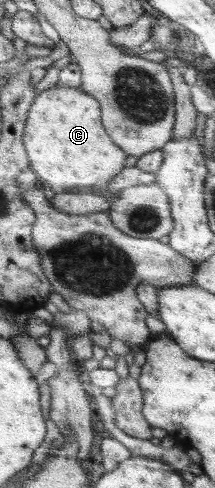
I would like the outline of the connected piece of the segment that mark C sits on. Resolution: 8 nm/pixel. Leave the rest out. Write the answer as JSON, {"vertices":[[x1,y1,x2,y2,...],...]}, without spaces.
{"vertices":[[61,84,36,97,25,140,32,168,57,194,82,186,93,189,108,186,123,173,130,155,107,131,99,98,82,88]]}

